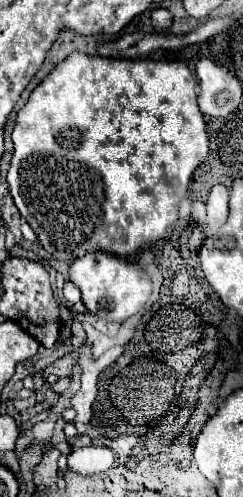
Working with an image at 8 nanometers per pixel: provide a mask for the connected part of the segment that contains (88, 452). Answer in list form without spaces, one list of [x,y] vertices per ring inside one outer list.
[[[86,446],[86,448],[72,448],[68,456],[68,468],[80,474],[96,474],[104,472],[112,466],[114,454],[110,448],[96,448],[96,446]]]

